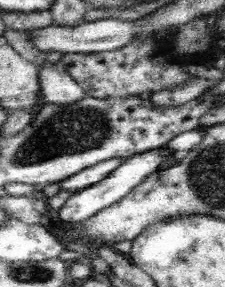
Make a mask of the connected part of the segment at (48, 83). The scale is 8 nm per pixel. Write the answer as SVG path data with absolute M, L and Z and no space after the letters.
M46 60L37 68L43 103L65 104L86 96L83 87L68 73L68 68L62 60L56 63L49 63Z

